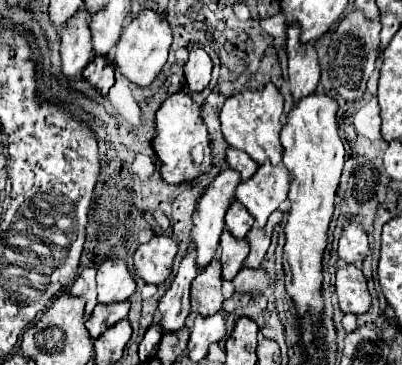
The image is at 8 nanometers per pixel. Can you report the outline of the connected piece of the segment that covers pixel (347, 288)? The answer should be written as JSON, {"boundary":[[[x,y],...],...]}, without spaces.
{"boundary":[[[345,265],[337,269],[335,289],[343,313],[355,313],[355,315],[367,313],[371,305],[371,295],[367,289],[367,279],[361,269],[357,269],[355,265]]]}

